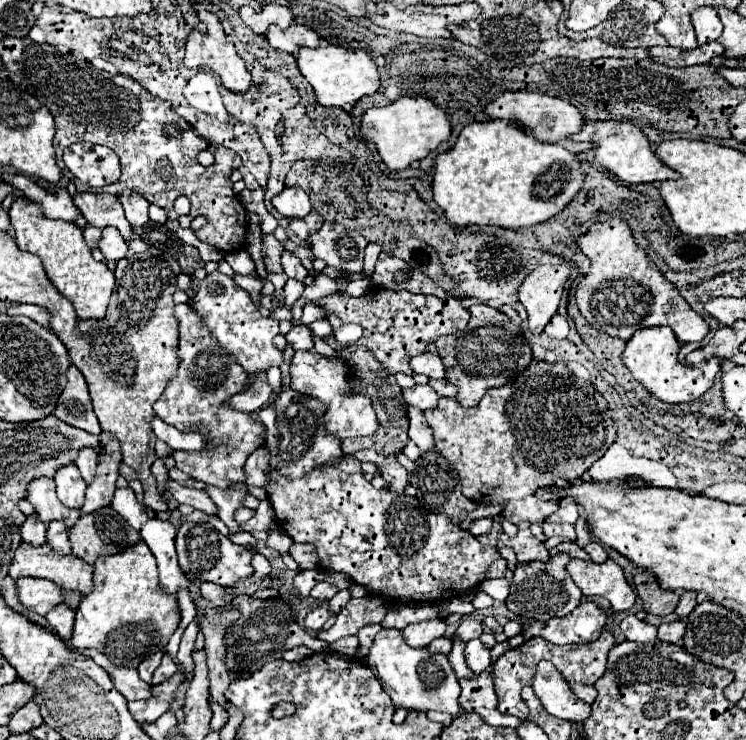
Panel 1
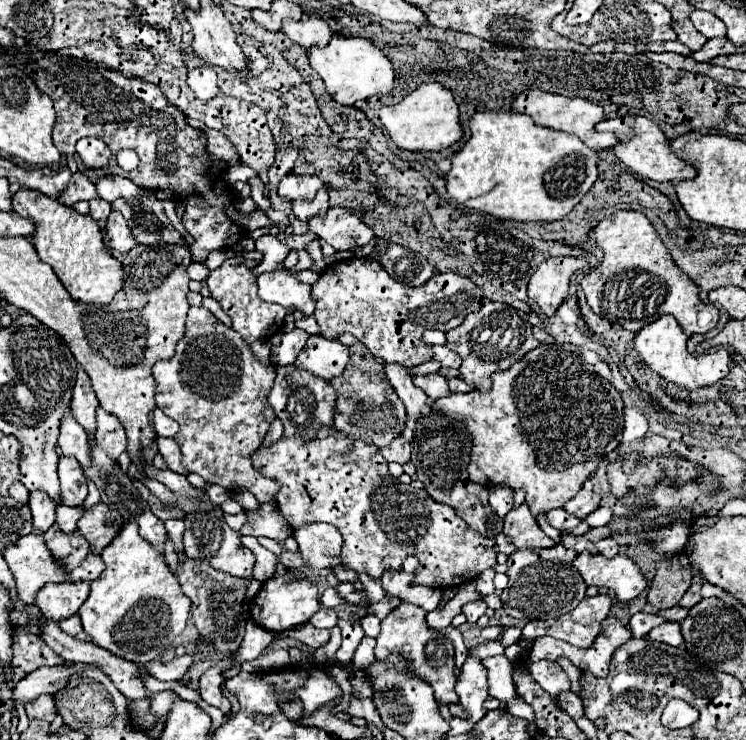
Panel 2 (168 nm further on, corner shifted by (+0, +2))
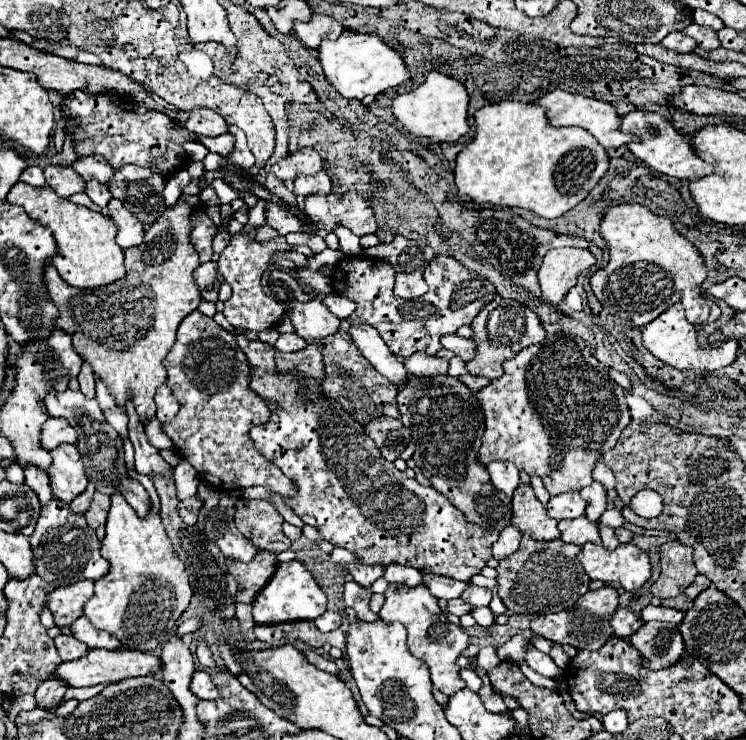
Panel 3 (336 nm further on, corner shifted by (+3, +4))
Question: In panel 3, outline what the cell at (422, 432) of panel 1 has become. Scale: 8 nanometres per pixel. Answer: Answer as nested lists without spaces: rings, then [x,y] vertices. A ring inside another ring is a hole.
[[[349,324],[349,334],[357,348],[369,358],[369,362],[383,374],[387,376],[395,386],[403,384],[407,380],[407,370],[405,366],[397,360],[397,356],[387,348],[383,338],[369,326],[357,326]]]

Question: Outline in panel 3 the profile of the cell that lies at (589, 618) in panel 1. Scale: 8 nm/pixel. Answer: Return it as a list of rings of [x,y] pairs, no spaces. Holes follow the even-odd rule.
[[[601,586],[597,590],[589,590],[579,598],[579,602],[571,610],[563,610],[557,614],[545,614],[531,622],[531,630],[555,644],[569,644],[577,650],[597,650],[609,638],[613,638],[611,616],[617,610],[617,590],[611,586]]]

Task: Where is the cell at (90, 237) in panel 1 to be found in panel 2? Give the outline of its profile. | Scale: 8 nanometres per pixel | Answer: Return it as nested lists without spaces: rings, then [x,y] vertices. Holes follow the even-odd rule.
[[[102,198],[90,202],[90,218],[98,224],[104,224],[104,220],[108,218],[110,214],[110,202],[104,202]]]

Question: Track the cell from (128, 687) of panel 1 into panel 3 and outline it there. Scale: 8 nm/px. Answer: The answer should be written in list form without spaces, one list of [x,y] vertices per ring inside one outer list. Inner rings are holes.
[[[63,634],[57,636],[55,646],[57,646],[57,652],[63,662],[71,662],[71,660],[77,660],[87,654],[87,646],[79,644],[79,640],[75,640],[73,636],[63,636]]]

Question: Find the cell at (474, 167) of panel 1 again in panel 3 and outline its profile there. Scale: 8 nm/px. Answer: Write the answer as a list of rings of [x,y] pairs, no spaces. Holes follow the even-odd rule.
[[[497,102],[475,112],[477,136],[457,156],[455,184],[465,202],[519,206],[541,218],[559,218],[575,208],[605,176],[609,156],[583,128],[553,128],[539,104]]]

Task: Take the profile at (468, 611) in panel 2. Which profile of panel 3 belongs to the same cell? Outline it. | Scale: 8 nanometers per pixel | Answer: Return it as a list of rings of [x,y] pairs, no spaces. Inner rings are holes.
[[[467,584],[467,588],[465,588],[465,592],[461,594],[461,598],[467,600],[473,608],[489,606],[489,602],[491,602],[491,590],[489,590],[489,588],[479,588],[479,586]]]

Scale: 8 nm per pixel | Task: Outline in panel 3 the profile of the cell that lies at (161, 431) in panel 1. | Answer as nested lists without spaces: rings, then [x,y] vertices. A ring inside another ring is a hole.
[[[161,384],[157,394],[155,394],[155,402],[157,402],[157,418],[161,422],[167,422],[171,420],[177,412],[179,412],[179,402],[177,398],[171,394],[169,386],[167,384]]]

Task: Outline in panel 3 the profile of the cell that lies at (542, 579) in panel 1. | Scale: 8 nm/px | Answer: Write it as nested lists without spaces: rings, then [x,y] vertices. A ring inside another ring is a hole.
[[[523,534],[519,548],[501,558],[497,566],[497,582],[499,582],[499,598],[515,614],[531,614],[541,616],[549,612],[569,610],[587,590],[589,576],[577,560],[579,546],[565,544],[563,540],[539,542],[533,540],[531,534]]]

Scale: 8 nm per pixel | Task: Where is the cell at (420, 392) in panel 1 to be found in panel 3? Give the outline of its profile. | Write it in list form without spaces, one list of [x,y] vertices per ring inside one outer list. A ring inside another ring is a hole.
[[[415,352],[413,356],[405,358],[405,368],[413,376],[421,376],[421,378],[427,378],[429,376],[431,378],[431,376],[447,374],[449,360],[437,358],[437,356],[429,356],[425,352]]]

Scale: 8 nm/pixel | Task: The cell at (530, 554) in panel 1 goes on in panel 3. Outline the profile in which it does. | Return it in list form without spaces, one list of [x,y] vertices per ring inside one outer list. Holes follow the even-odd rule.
[[[519,484],[513,494],[513,518],[511,524],[521,532],[531,532],[535,540],[555,540],[561,536],[557,520],[551,518],[545,506],[537,500],[531,484]]]

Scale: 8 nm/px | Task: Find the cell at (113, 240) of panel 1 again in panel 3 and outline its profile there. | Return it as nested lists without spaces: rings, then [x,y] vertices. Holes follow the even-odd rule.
[[[111,198],[109,204],[107,204],[107,208],[109,208],[111,218],[119,226],[117,244],[121,248],[131,248],[131,246],[137,246],[139,242],[143,242],[143,236],[145,236],[143,224],[135,216],[131,216],[131,212],[117,198]]]

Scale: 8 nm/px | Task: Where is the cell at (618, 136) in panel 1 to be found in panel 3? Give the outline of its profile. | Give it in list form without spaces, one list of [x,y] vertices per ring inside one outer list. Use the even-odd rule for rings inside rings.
[[[635,110],[623,116],[623,132],[631,132],[639,138],[639,144],[629,144],[629,150],[643,160],[647,166],[651,166],[655,172],[665,174],[665,176],[675,176],[675,178],[685,178],[685,180],[697,180],[703,176],[709,176],[715,172],[715,168],[707,162],[703,162],[691,148],[689,142],[685,142],[683,134],[679,134],[671,120],[657,112],[649,110]]]

